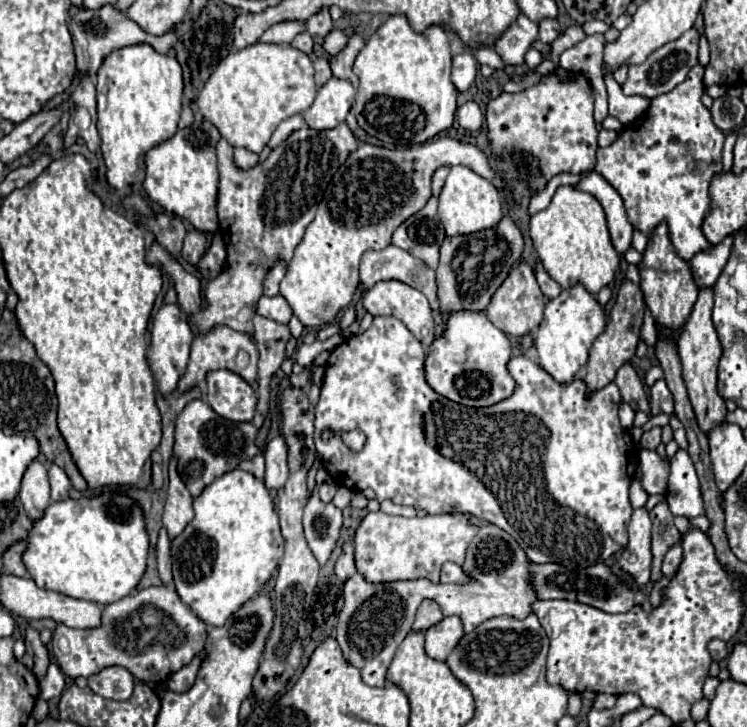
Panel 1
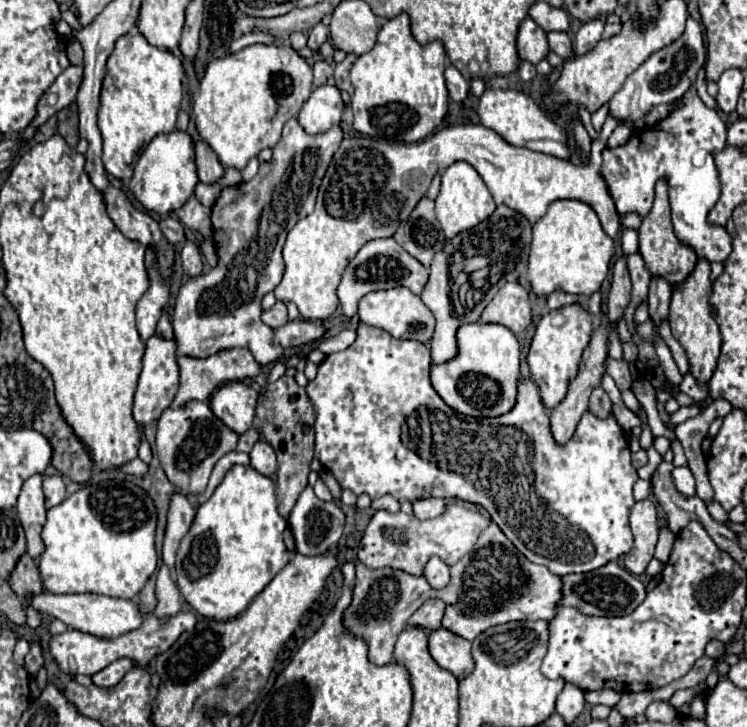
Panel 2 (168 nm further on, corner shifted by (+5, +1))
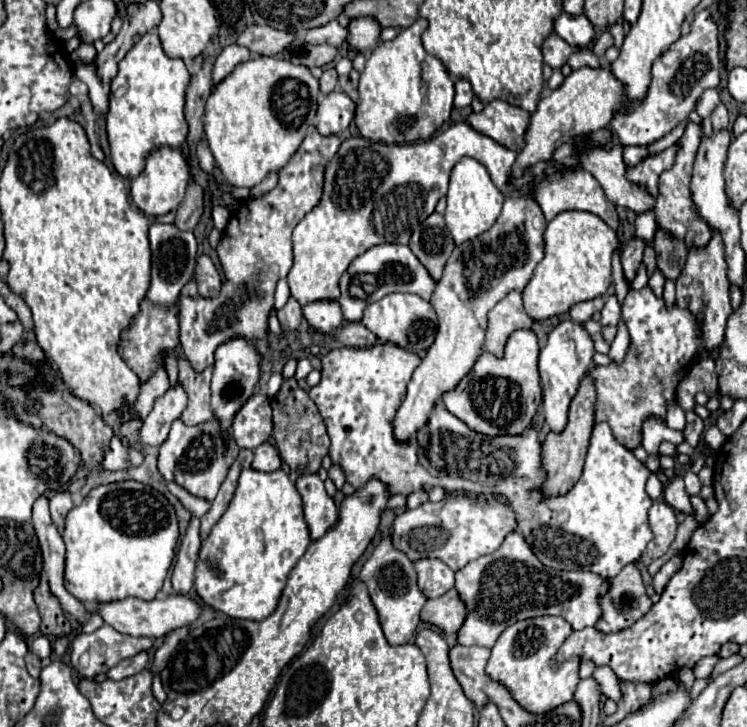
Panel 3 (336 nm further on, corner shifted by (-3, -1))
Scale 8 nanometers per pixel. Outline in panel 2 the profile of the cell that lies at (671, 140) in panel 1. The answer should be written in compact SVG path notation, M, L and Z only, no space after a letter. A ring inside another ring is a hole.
M695 85L687 89L687 93L679 99L679 107L671 111L665 119L645 131L645 137L639 139L635 147L635 133L629 137L625 145L615 149L603 149L603 165L601 175L609 185L609 193L615 199L619 215L637 213L641 219L651 211L655 199L655 183L665 179L669 187L671 201L671 219L673 231L683 241L683 245L691 247L699 259L709 263L725 261L731 253L731 237L725 227L709 225L707 213L719 199L719 177L713 161L713 153L725 149L727 127L721 121L715 109L709 109L695 91Z

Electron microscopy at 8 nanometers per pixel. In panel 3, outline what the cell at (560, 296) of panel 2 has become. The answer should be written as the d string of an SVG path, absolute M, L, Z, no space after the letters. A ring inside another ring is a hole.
M601 297L591 299L591 301L583 301L583 303L573 305L571 311L569 311L569 315L571 315L571 319L573 319L575 323L583 323L583 321L589 321L595 311L601 311L603 305L605 305L605 301L603 301Z

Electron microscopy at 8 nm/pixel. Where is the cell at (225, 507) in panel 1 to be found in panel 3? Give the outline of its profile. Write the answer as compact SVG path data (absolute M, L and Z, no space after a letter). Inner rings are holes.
M243 469L229 509L201 545L195 571L197 595L229 617L261 621L275 611L287 575L309 543L303 501L289 473L283 469L273 473Z

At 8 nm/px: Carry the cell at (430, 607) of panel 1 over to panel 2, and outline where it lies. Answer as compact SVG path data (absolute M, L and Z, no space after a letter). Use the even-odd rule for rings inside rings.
M429 599L429 601L425 601L425 603L409 617L409 625L435 631L435 629L441 627L443 611L445 611L445 603L443 603L443 601L439 601L439 599Z

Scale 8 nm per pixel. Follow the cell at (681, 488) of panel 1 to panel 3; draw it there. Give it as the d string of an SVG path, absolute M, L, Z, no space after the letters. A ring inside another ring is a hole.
M687 471L683 479L685 479L685 491L687 491L689 495L699 495L699 491L701 491L699 477L697 477L693 471Z

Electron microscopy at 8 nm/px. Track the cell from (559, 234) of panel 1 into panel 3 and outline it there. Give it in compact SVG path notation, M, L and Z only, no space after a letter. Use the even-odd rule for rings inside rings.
M563 211L545 231L545 257L523 289L523 307L535 321L567 313L575 303L603 295L611 285L611 255L617 249L615 231L587 211Z

